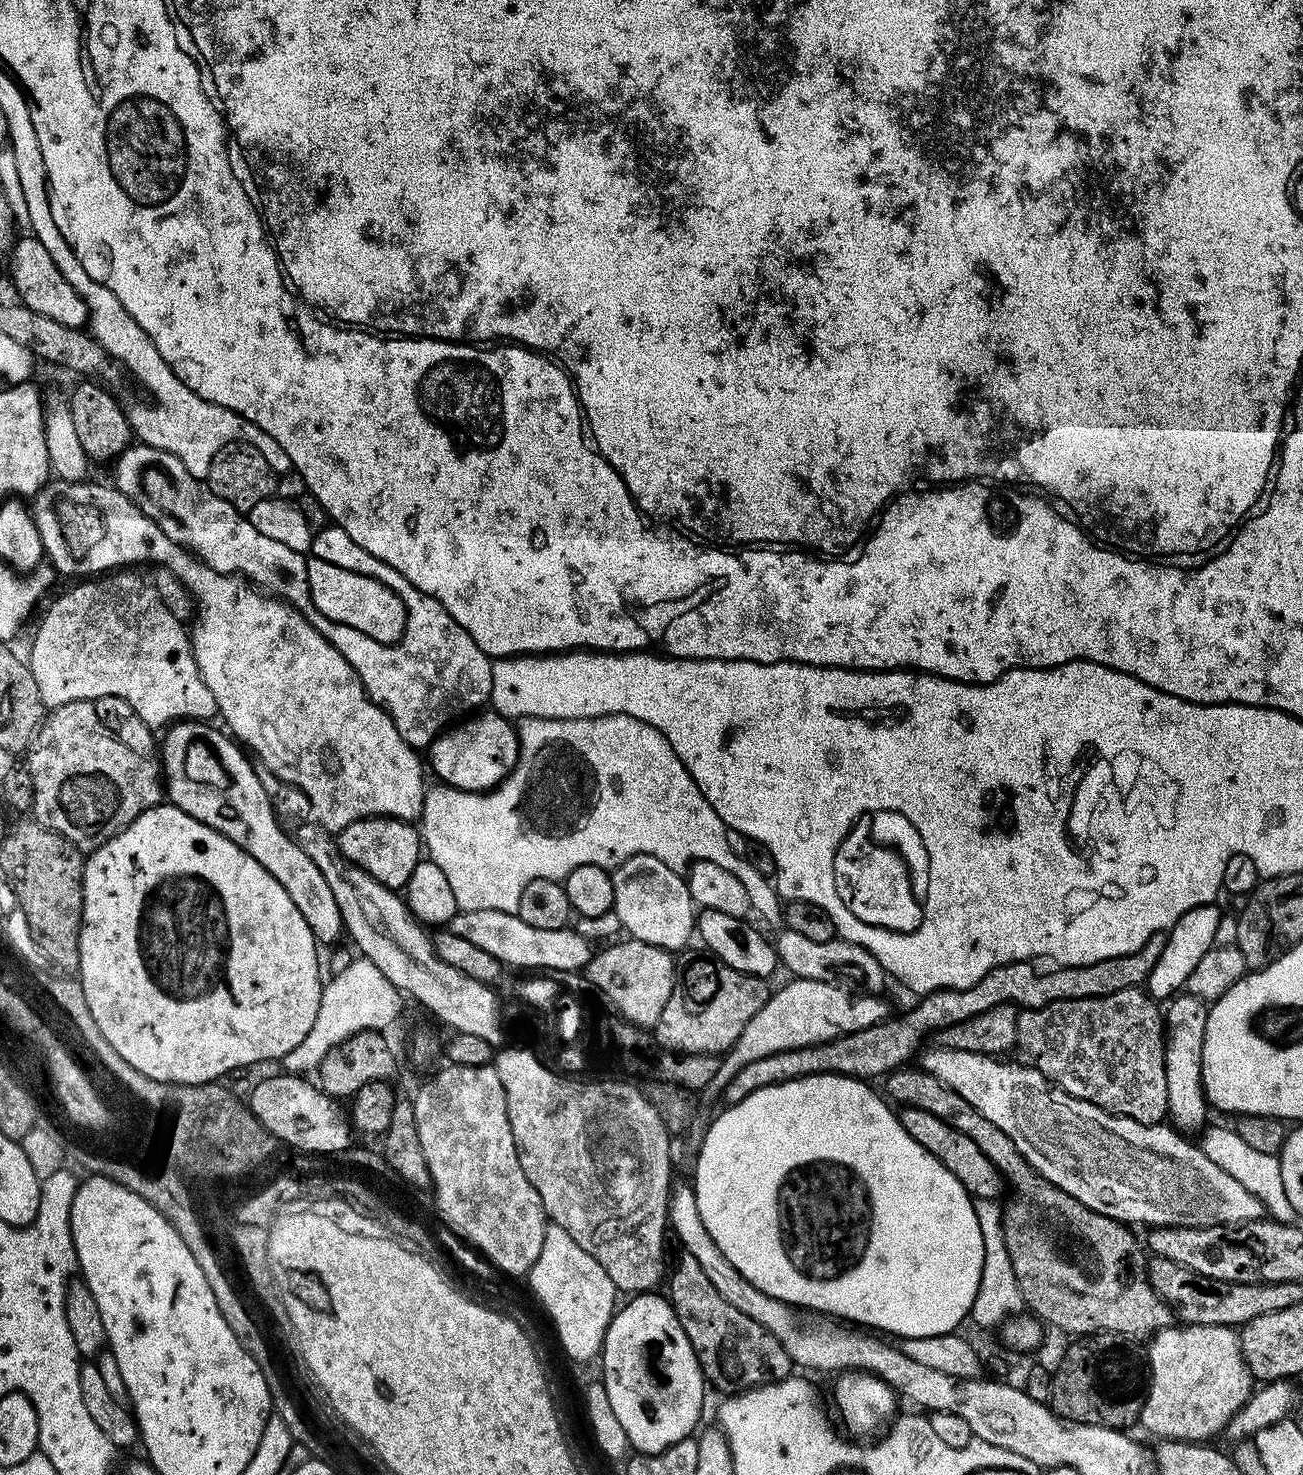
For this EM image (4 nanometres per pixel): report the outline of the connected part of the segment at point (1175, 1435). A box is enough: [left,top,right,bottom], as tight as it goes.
[1138,1324,1254,1442]

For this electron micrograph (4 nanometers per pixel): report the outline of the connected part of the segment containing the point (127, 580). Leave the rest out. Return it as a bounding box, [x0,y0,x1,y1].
[30,570,217,730]

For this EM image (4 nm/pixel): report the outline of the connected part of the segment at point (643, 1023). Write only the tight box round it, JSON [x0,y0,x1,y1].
[584,940,678,1030]

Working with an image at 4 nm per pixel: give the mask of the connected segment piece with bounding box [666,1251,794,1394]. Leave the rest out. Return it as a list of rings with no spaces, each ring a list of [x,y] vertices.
[[[681,1251],[679,1255],[676,1269],[673,1272],[671,1269],[666,1280],[666,1299],[672,1305],[682,1330],[686,1330],[690,1346],[694,1346],[705,1381],[710,1382],[711,1387],[713,1384],[720,1394],[739,1394],[764,1384],[787,1380],[793,1375],[794,1365],[782,1342],[778,1342],[770,1330],[758,1326],[754,1318],[746,1318],[742,1310],[730,1306],[730,1302],[718,1294],[710,1278],[706,1278],[694,1254]]]

